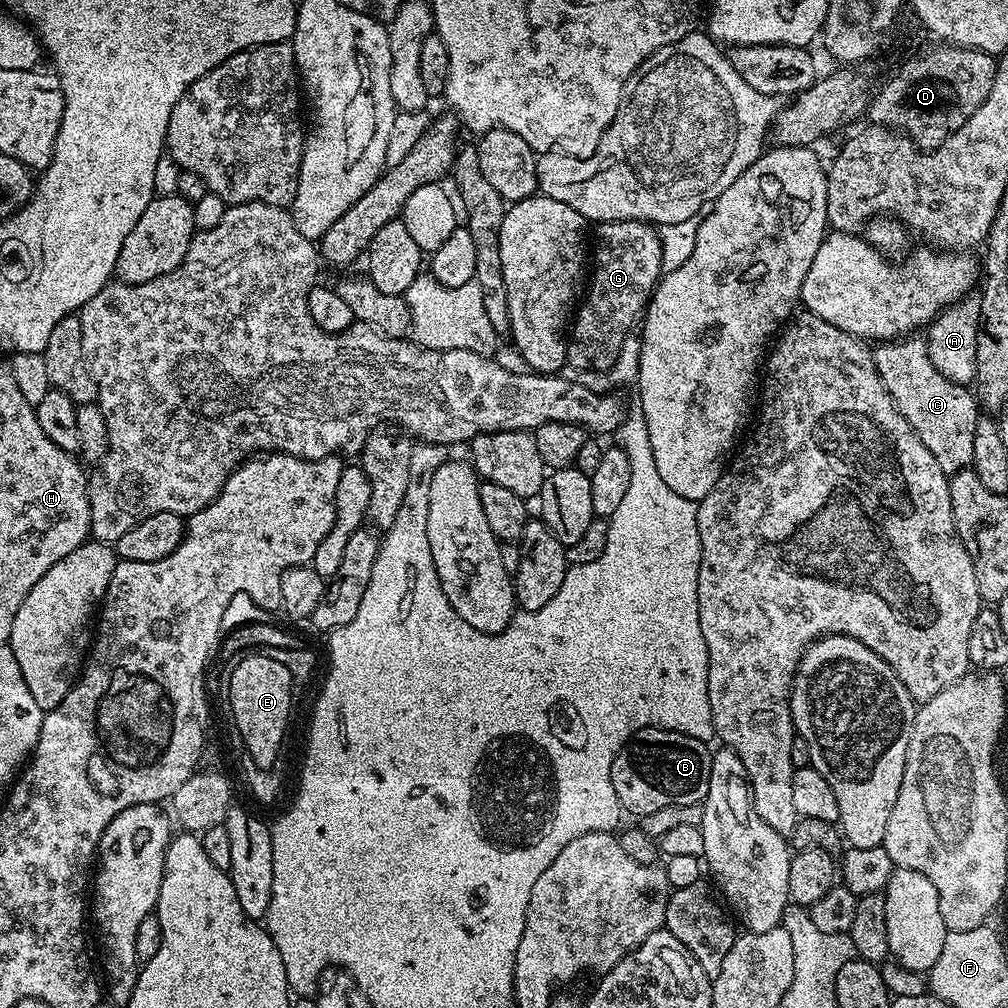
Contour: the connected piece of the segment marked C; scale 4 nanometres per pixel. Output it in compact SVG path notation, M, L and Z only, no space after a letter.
M912 334L907 338L897 338L894 340L885 340L875 345L872 353L872 361L886 386L886 390L892 395L896 402L896 408L904 415L906 422L913 430L916 436L934 454L934 462L942 466L945 474L955 474L971 469L972 459L974 458L974 430L978 419L978 401L971 391L965 385L950 382L938 372L934 362L930 360L928 353L928 341L919 335Z

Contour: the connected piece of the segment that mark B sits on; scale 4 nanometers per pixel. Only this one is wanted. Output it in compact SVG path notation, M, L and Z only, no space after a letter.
M643 728L614 758L614 794L618 794L621 809L625 813L633 812L637 818L654 814L654 810L666 806L703 804L710 790L711 765L712 752L705 741L668 728Z

